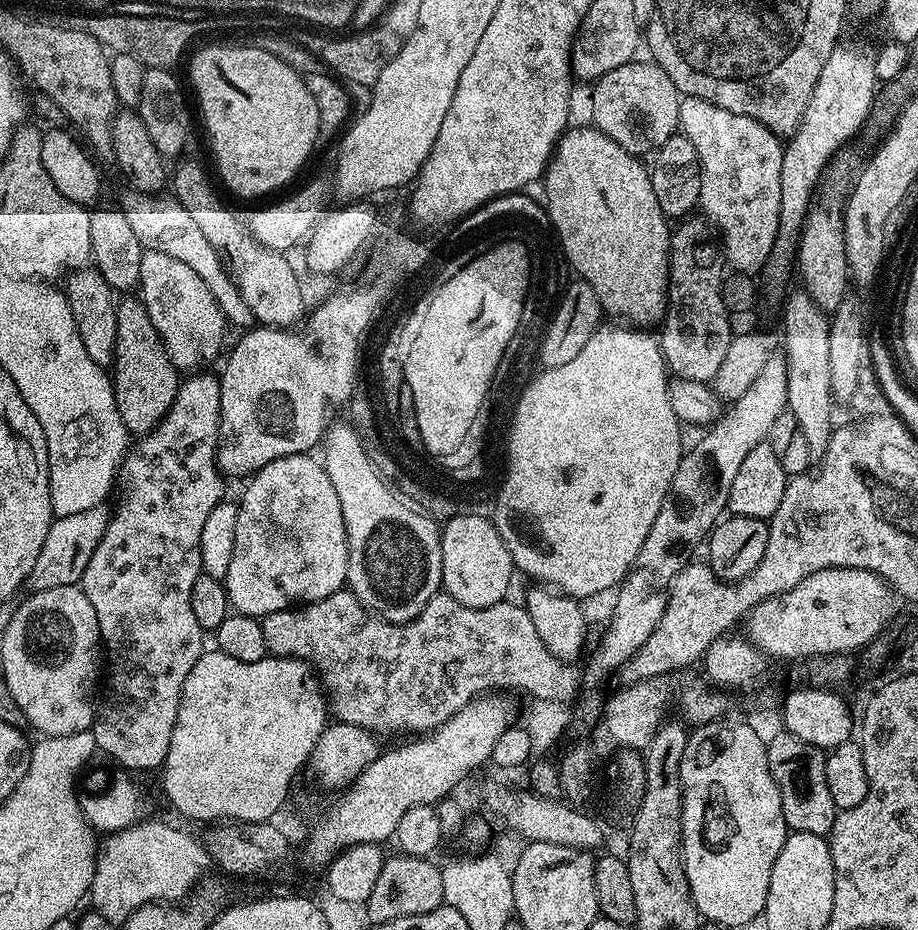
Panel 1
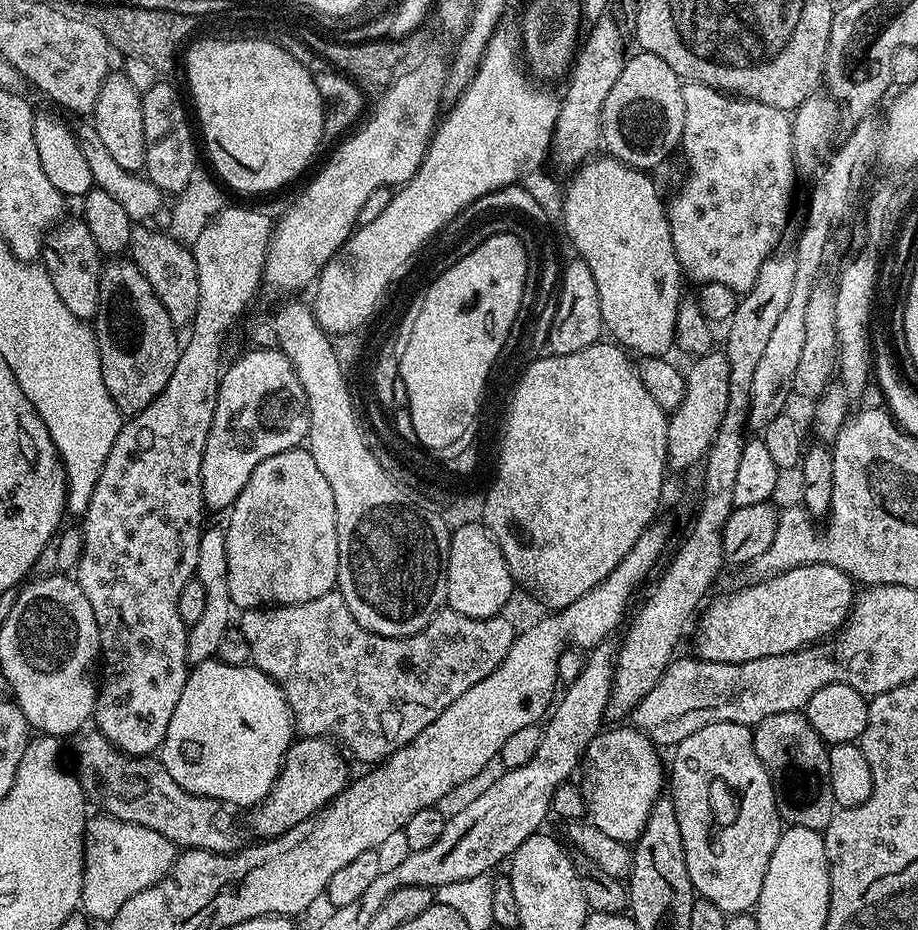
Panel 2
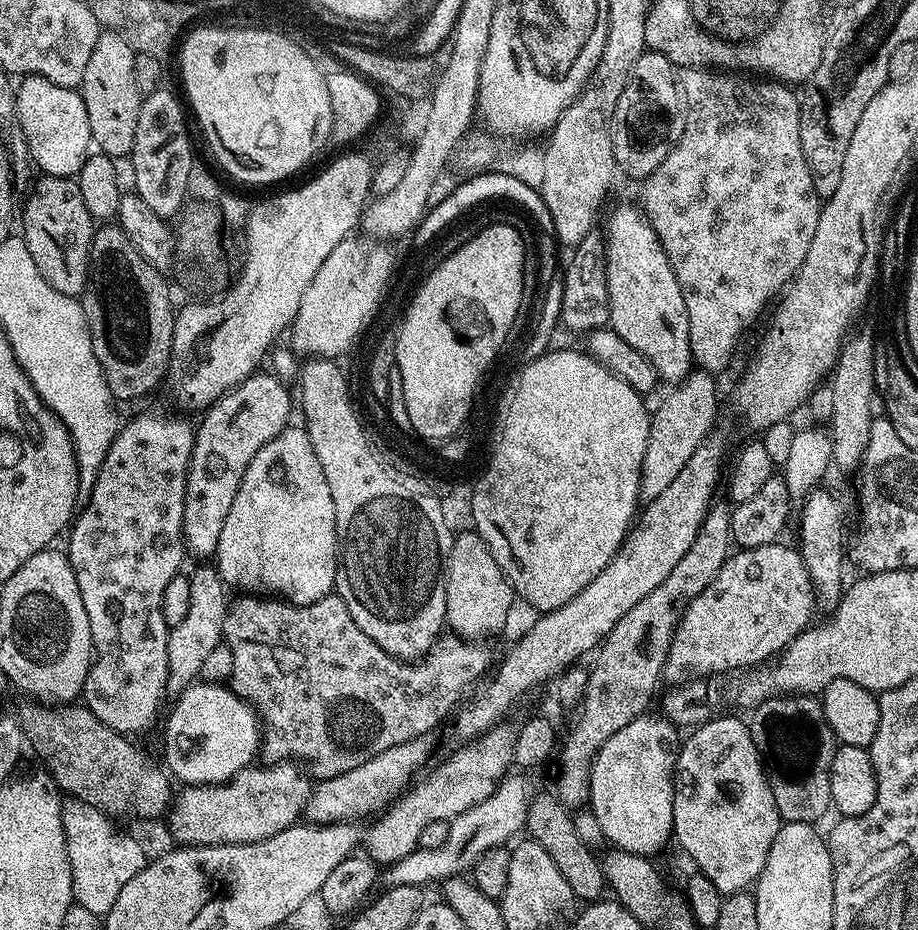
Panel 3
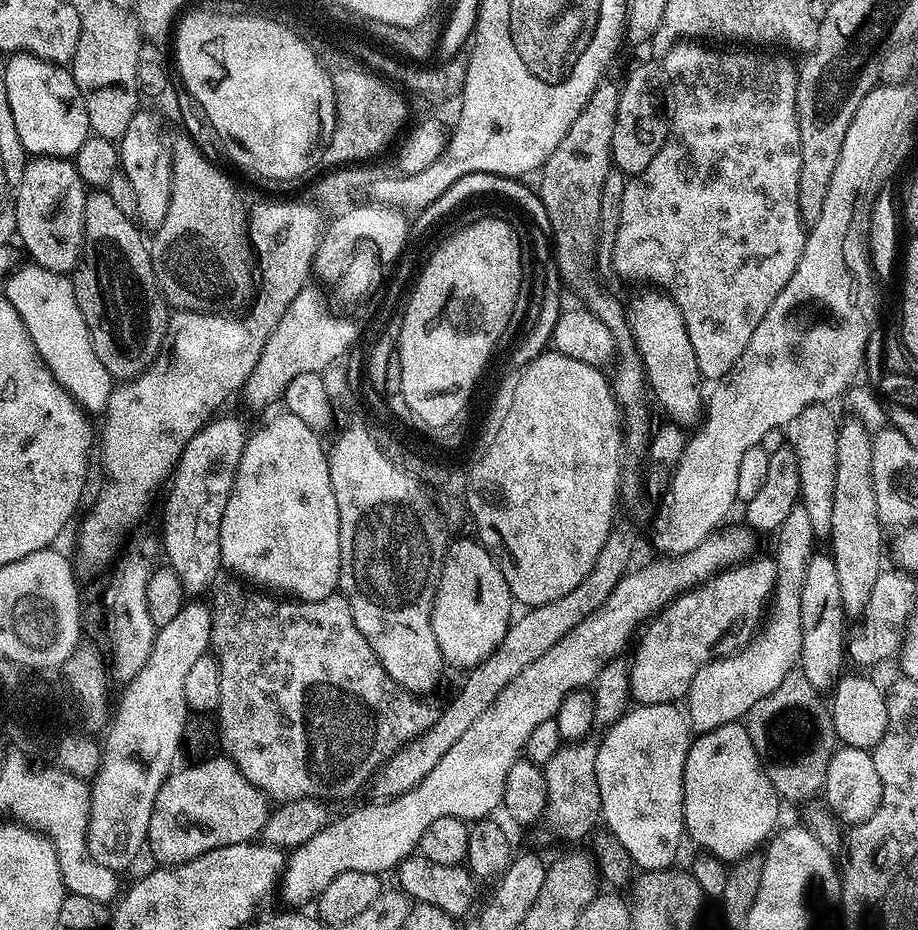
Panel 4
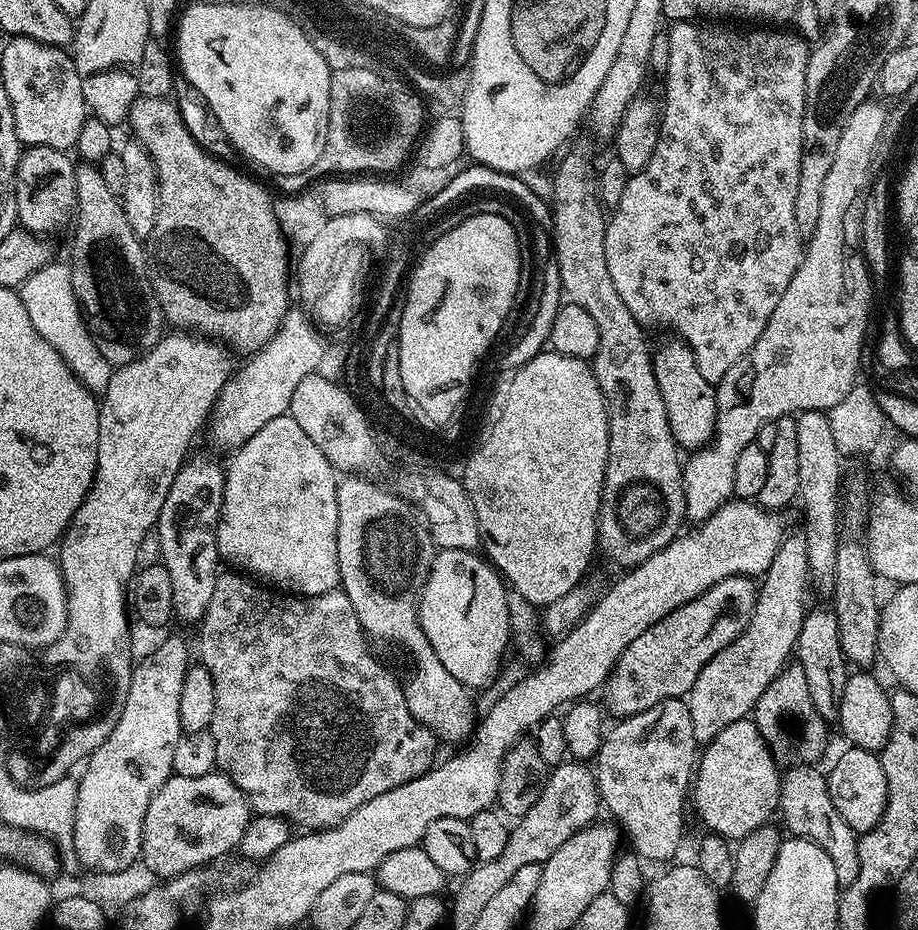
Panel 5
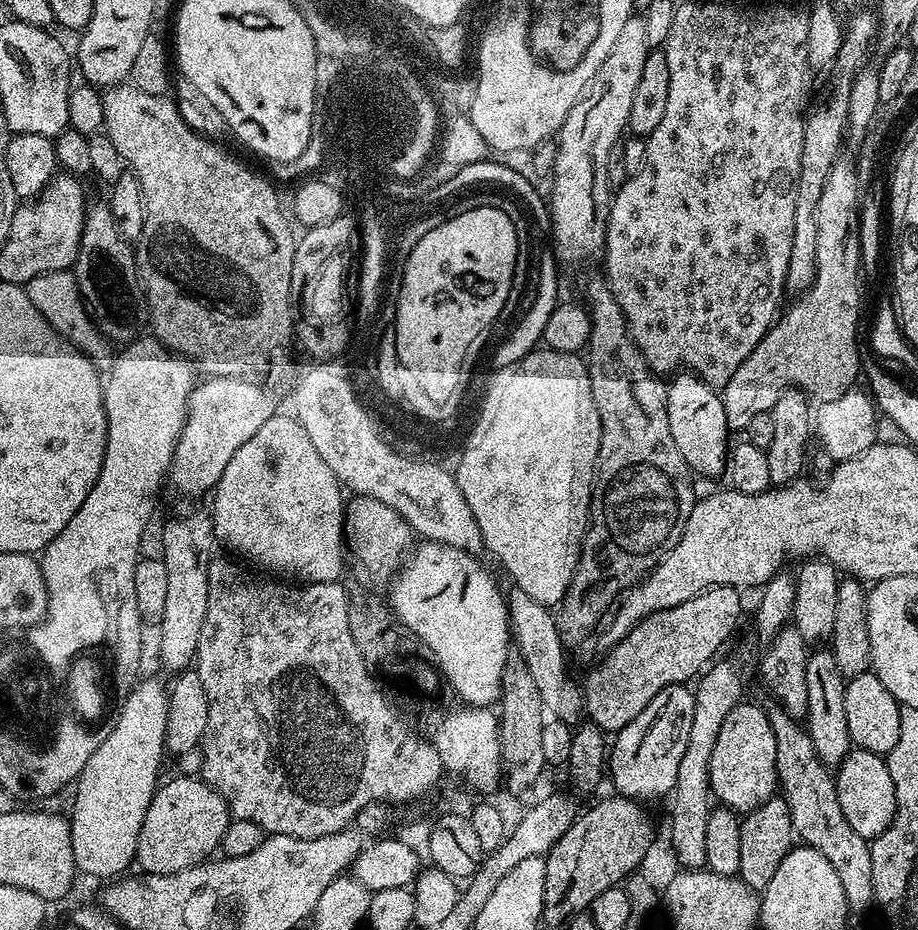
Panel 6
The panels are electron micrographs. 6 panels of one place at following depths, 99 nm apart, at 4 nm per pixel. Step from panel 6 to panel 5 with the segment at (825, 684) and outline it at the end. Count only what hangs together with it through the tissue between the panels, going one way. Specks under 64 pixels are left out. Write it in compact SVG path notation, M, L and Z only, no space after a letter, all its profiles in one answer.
M824 606L817 612L809 611L805 615L802 630L796 639L794 656L806 673L806 683L810 686L810 702L814 702L814 710L826 722L835 721L840 707L840 693L844 691L850 675L850 665L844 658L836 614L831 607Z

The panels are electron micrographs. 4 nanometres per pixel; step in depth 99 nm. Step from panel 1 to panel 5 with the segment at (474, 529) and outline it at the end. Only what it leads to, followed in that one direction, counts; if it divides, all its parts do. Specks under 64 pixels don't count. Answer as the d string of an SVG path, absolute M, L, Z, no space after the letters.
M441 548L432 557L432 568L428 580L420 593L420 625L438 654L438 662L458 678L469 690L484 688L496 676L500 668L500 659L504 656L504 647L510 644L508 627L509 589L499 572L483 555L466 549Z

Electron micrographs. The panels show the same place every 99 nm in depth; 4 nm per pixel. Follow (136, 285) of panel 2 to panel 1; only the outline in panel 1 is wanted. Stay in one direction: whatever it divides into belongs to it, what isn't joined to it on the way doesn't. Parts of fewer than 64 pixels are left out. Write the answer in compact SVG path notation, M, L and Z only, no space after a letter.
M132 298L121 299L116 306L118 338L110 375L118 414L122 414L129 434L139 438L160 425L160 419L174 402L182 376L166 354L162 338L158 338L158 330L154 330L154 322L150 322L143 303L136 298L128 299Z

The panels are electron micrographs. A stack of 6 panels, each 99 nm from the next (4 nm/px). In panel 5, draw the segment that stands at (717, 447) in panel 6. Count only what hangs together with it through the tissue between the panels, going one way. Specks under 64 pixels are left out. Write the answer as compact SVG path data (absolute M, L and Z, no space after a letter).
M672 338L669 344L655 349L652 369L677 445L684 450L699 450L705 444L711 444L716 434L716 390L706 378L702 378L702 370L698 370L698 362L688 345L679 338Z

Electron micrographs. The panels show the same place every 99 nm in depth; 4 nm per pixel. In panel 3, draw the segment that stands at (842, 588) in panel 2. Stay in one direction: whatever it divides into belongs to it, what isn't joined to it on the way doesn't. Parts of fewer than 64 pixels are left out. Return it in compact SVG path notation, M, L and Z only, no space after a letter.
M784 542L742 548L733 551L718 574L690 602L676 627L670 642L670 654L664 663L663 679L672 686L683 686L694 680L702 680L747 670L771 661L784 651L784 647L805 628L816 608L816 591L812 589L810 574L795 547L787 548Z

